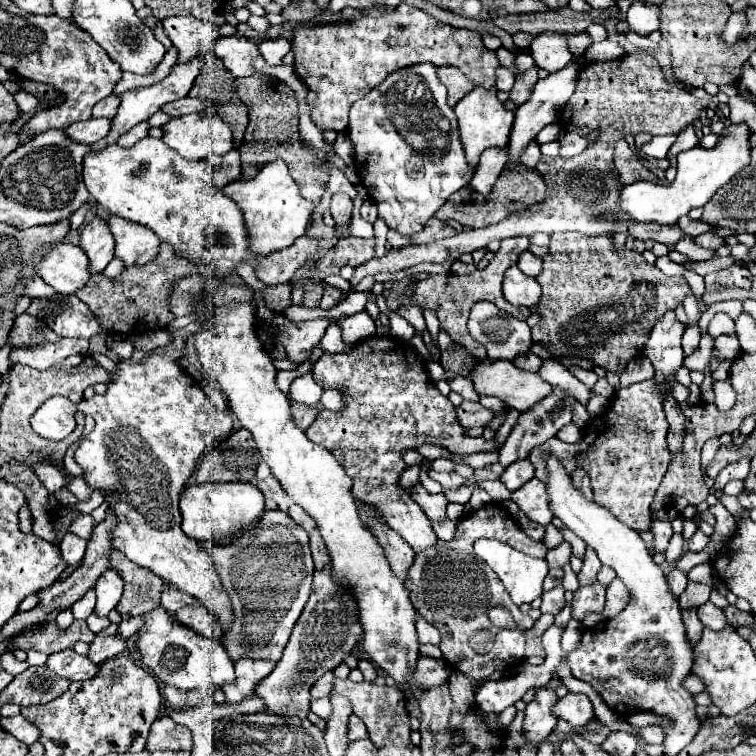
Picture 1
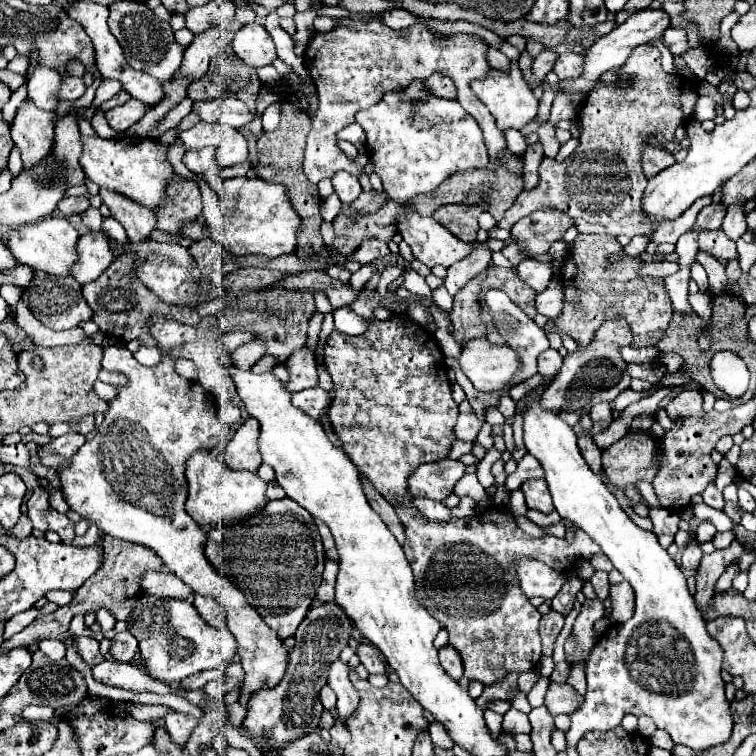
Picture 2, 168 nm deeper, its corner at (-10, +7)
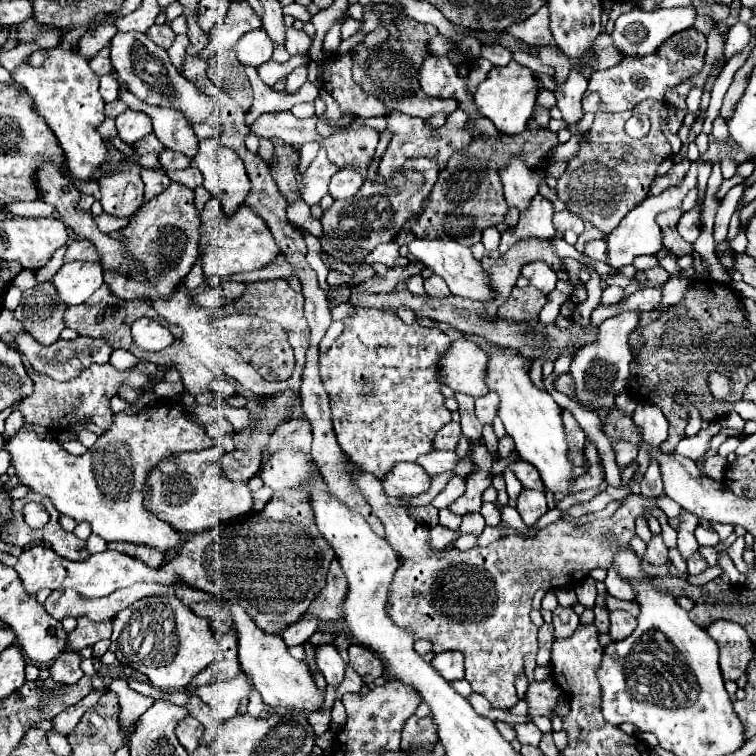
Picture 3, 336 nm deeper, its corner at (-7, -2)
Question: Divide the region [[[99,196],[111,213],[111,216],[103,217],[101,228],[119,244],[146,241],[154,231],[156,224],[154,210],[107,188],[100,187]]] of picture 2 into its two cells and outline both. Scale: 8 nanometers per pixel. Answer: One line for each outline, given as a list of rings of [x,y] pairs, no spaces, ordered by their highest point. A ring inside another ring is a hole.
[[[100,187],[99,196],[103,200],[102,203],[109,208],[111,216],[125,228],[131,243],[146,241],[150,233],[154,231],[156,224],[154,210],[107,188]]]
[[[113,216],[103,217],[103,222],[101,222],[103,230],[105,230],[106,234],[113,238],[119,244],[127,244],[129,241],[128,236],[126,234],[125,228],[113,218]]]

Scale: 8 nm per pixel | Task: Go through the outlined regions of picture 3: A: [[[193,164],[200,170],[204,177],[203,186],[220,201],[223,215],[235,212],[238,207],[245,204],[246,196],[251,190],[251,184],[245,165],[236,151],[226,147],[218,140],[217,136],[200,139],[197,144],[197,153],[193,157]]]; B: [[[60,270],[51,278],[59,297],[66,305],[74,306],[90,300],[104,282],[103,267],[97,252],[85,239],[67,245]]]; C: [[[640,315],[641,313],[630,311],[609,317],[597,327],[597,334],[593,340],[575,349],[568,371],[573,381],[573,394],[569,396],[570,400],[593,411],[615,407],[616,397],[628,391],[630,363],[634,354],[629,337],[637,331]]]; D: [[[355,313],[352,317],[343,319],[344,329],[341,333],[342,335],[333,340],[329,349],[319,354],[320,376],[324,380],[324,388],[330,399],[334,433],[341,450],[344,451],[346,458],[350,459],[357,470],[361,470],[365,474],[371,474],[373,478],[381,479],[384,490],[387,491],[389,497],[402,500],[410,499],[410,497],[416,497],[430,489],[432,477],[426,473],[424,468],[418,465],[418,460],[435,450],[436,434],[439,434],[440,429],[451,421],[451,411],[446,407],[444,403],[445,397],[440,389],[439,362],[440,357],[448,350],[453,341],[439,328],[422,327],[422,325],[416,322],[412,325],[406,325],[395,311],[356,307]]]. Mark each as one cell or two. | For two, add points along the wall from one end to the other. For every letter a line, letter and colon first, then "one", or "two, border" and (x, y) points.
A: one
B: two, border (64, 262), (72, 259), (98, 262)
C: one
D: two, border (417, 461), (399, 461), (381, 479)

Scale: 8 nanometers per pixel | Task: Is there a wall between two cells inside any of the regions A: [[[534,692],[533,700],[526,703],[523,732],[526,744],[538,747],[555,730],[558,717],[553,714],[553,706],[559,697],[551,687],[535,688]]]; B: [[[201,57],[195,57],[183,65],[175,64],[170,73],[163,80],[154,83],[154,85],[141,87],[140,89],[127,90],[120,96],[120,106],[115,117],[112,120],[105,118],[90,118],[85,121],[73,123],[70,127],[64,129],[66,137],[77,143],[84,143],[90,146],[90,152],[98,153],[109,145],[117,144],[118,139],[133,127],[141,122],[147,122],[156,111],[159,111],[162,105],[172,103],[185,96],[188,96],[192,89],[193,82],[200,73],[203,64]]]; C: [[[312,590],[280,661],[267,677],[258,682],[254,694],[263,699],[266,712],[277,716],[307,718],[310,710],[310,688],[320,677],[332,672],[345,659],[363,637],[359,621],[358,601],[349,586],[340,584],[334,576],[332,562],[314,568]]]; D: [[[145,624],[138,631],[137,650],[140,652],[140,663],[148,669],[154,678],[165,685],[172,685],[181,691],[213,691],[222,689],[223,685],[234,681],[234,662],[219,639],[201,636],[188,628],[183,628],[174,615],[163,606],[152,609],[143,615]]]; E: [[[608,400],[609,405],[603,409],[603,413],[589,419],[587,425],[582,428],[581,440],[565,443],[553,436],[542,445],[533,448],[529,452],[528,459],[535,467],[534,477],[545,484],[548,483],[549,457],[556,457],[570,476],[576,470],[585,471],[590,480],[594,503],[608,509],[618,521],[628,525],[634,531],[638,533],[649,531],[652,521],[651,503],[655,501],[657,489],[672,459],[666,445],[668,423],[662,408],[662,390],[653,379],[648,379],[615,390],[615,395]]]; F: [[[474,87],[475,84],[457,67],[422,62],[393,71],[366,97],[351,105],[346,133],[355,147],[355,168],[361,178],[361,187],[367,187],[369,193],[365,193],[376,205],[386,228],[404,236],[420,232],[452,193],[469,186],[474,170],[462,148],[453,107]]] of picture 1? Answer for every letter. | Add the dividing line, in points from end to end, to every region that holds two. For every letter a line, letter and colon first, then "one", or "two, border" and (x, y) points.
A: one
B: two, border (112, 120), (108, 132), (90, 146)
C: one
D: one
E: one
F: two, border (438, 66), (436, 74), (447, 90), (445, 100), (452, 108)

